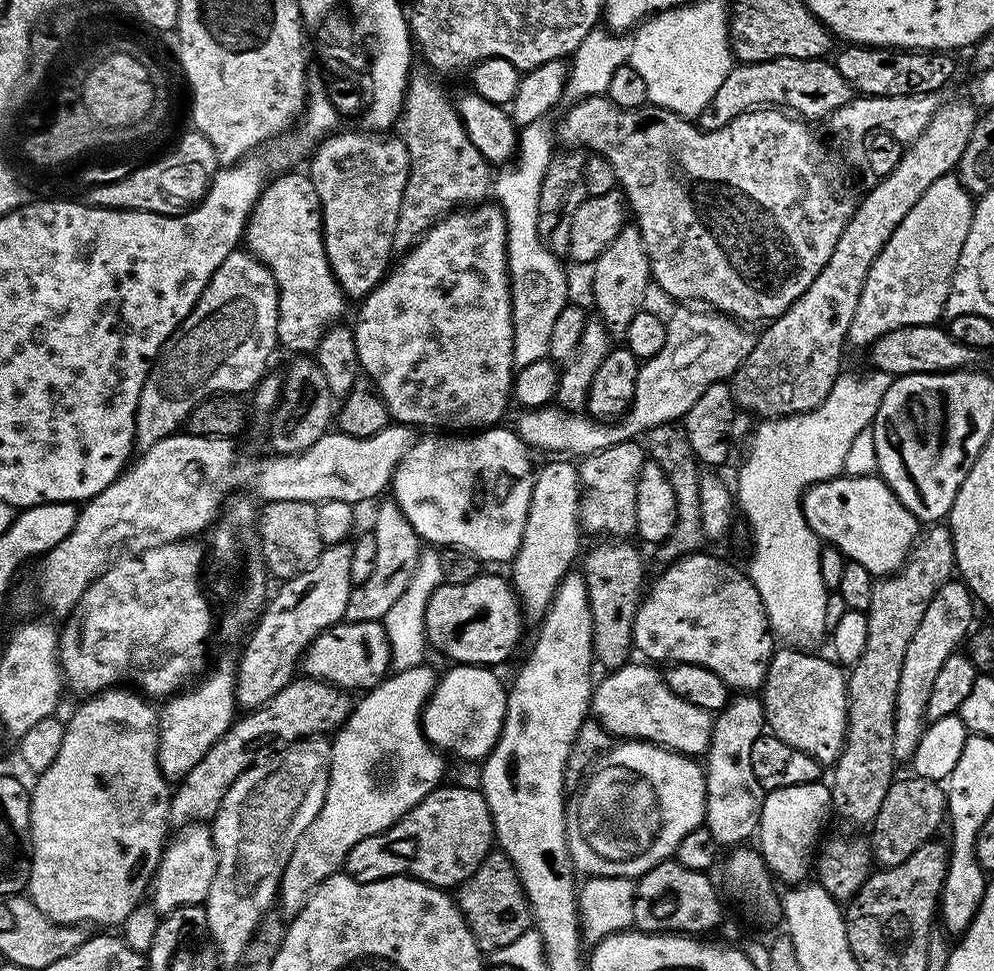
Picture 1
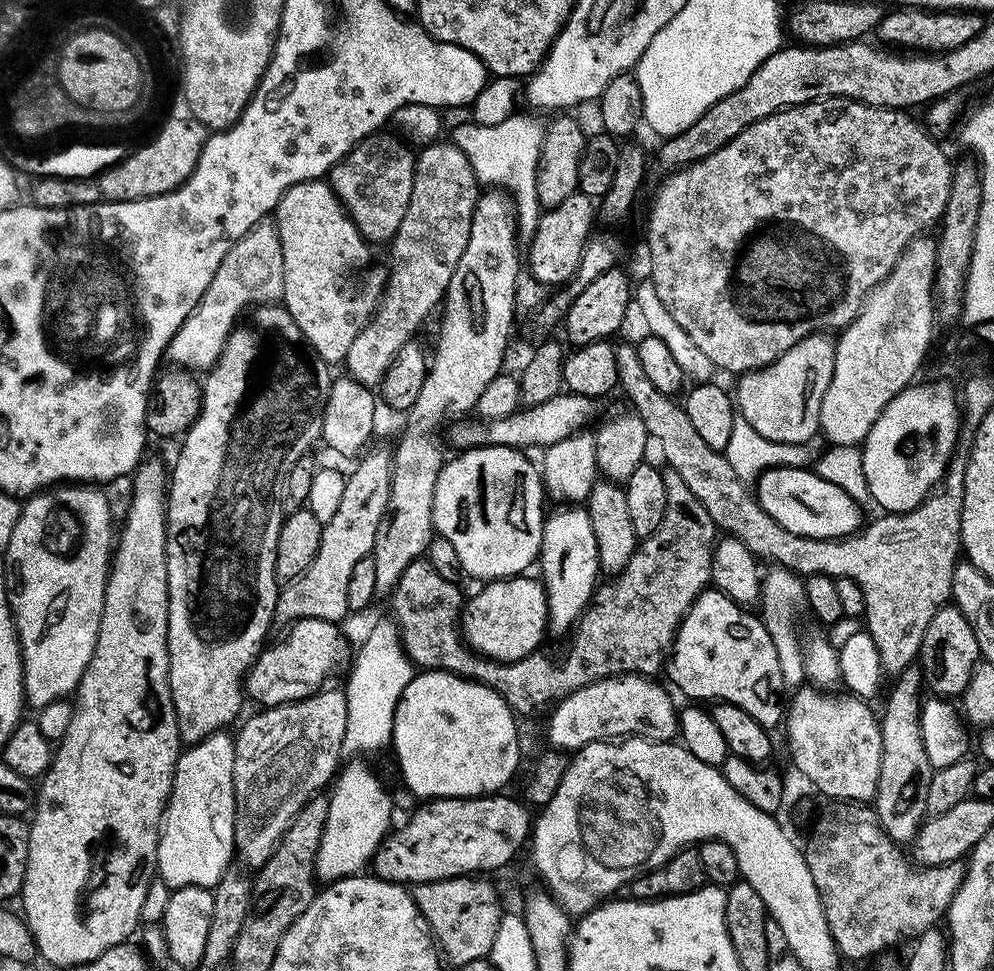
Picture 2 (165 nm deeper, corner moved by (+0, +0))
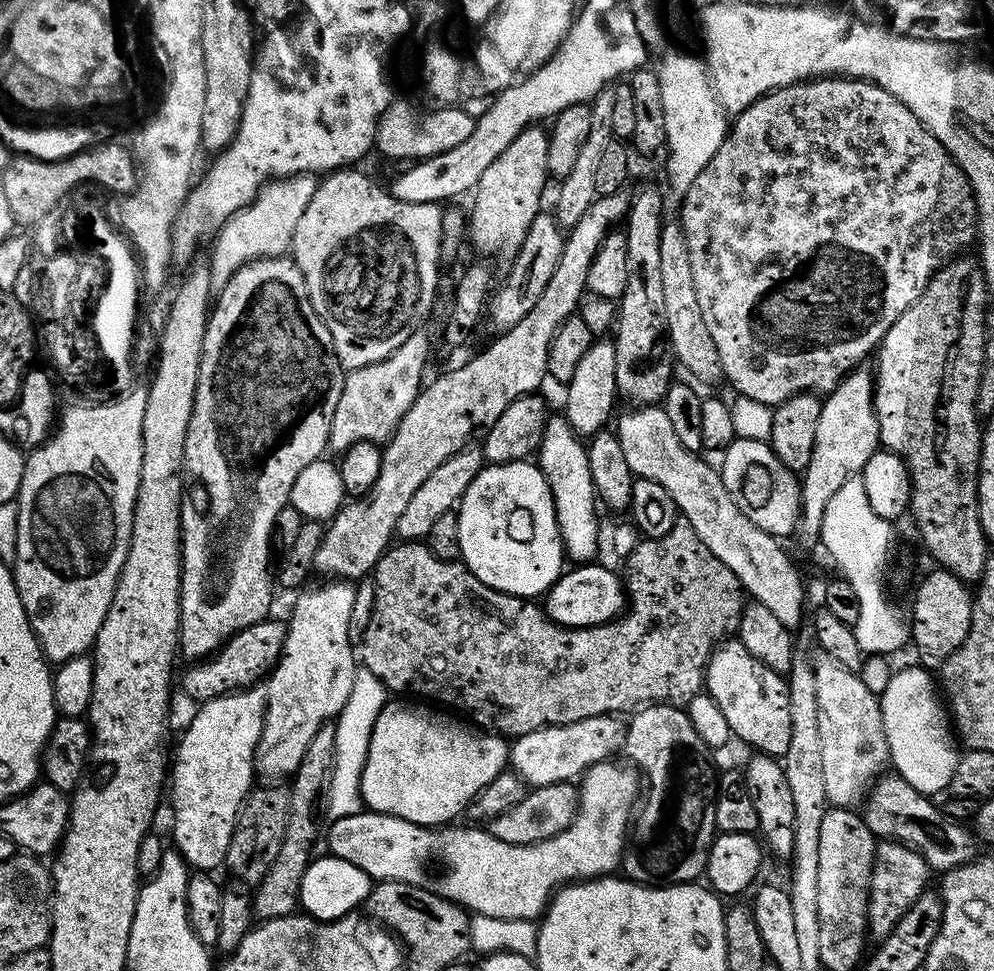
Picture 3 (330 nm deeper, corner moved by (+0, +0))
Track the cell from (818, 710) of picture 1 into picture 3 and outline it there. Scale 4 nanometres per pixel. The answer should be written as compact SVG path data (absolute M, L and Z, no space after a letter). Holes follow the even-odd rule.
M884 774L872 785L862 804L865 826L873 837L896 840L914 850L928 864L933 873L943 874L963 864L969 864L978 855L978 840L960 822L942 822L941 809L927 796L923 796L910 782L895 774Z

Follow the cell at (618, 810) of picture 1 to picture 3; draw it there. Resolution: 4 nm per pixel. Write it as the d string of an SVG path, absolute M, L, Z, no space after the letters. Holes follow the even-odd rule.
M611 759L602 760L579 777L574 818L564 830L537 844L502 842L480 826L425 826L406 822L406 818L361 810L327 825L327 851L338 858L346 858L346 862L354 862L354 866L358 866L358 870L366 870L366 874L371 876L373 881L397 880L421 886L429 883L428 864L440 860L444 869L441 870L436 884L434 883L434 888L447 900L453 900L461 908L478 916L535 921L543 917L554 893L561 886L569 882L595 880L615 873L621 867L626 837L630 832L630 821L638 804L638 793L642 784L641 781L640 784L636 781L638 772L635 767L627 763L612 763Z

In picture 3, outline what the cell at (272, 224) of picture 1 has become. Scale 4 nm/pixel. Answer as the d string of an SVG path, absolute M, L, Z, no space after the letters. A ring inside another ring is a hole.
M349 166L341 168L331 174L325 175L317 183L314 194L310 202L306 205L306 210L302 210L302 218L298 218L298 227L294 230L294 238L290 249L291 259L295 260L298 270L306 284L308 297L326 330L330 330L332 345L336 351L336 357L340 367L345 370L361 368L367 364L377 364L379 360L385 360L410 334L417 331L420 319L432 308L432 302L436 298L436 282L440 278L440 238L442 236L442 208L439 203L435 204L415 204L414 202L402 202L393 198L391 191L379 188L370 177L364 172L355 172L355 167Z

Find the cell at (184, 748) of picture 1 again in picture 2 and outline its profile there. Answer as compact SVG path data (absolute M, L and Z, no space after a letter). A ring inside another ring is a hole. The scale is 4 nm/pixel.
M276 302L261 304L251 309L247 320L248 324L240 322L232 329L232 333L228 335L228 341L222 350L222 354L216 359L215 364L207 369L205 376L208 377L203 377L202 387L204 389L204 401L200 407L198 418L190 426L190 430L184 433L182 437L182 443L184 443L184 445L181 446L180 453L176 456L176 465L174 465L173 468L171 465L170 483L166 488L166 511L168 513L168 545L166 546L166 554L168 555L168 561L166 562L166 570L168 571L168 681L170 682L170 694L172 695L172 701L174 702L174 710L176 711L176 717L178 718L180 738L181 741L188 746L202 742L207 736L212 736L218 731L227 729L229 727L227 724L239 714L240 703L245 703L246 693L244 690L244 678L248 674L248 667L256 661L256 657L260 655L262 649L265 647L266 641L269 639L268 631L270 631L271 628L274 628L276 594L278 591L278 581L276 579L276 571L274 570L274 558L276 557L276 547L278 546L278 534L280 533L281 526L284 524L286 515L284 510L284 485L288 483L296 465L307 457L304 455L306 455L315 444L318 444L318 441L321 439L320 427L322 426L322 414L326 410L326 398L330 394L330 386L334 379L333 369L314 349L312 349L312 347L308 345L308 339L304 337L302 330L298 330L298 322L294 322L294 318L289 314L287 308Z

